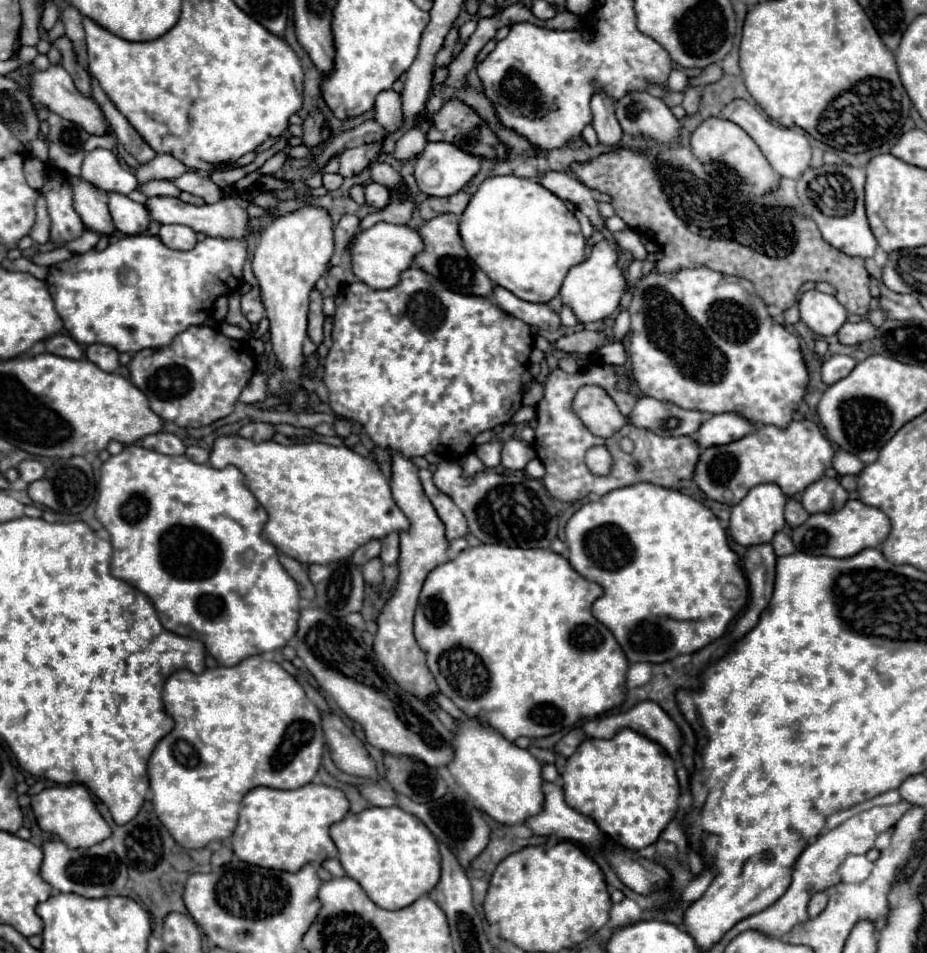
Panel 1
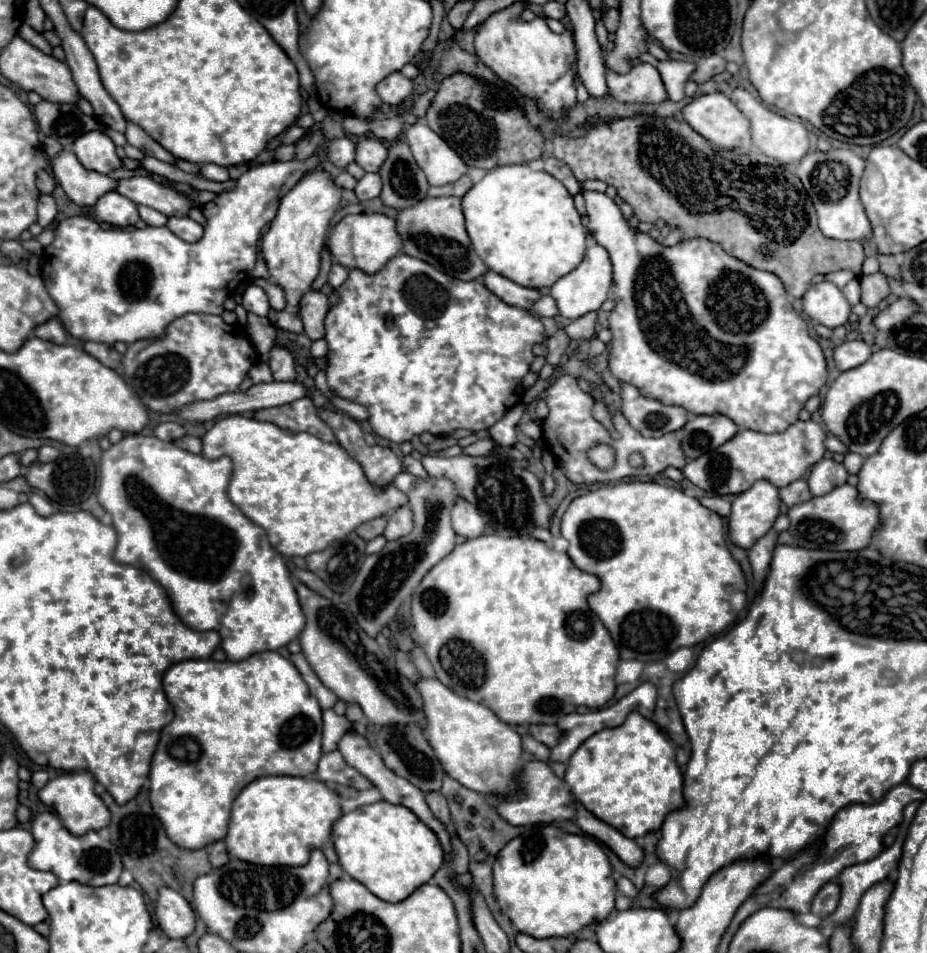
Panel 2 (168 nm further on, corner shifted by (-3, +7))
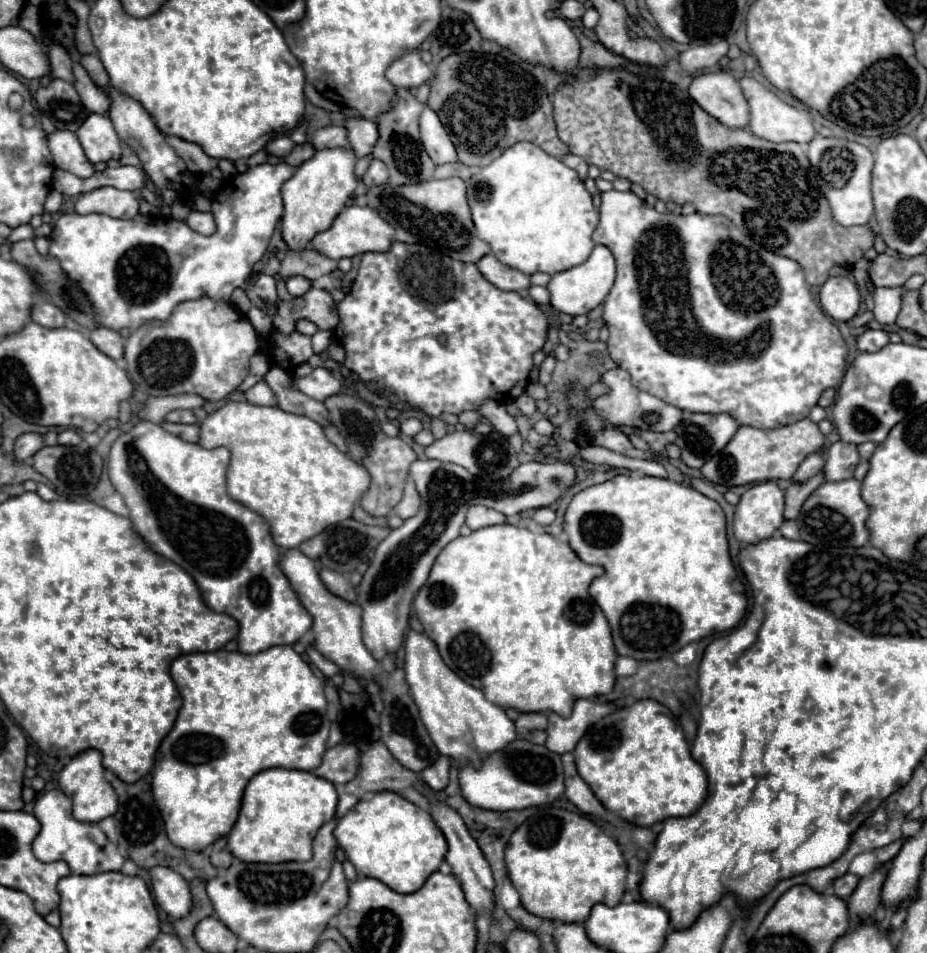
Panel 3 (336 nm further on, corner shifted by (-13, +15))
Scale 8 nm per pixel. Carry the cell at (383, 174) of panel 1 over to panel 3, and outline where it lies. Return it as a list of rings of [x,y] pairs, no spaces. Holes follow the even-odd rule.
[[[352,116],[346,120],[344,128],[348,130],[348,140],[358,158],[372,152],[374,144],[378,142],[378,126],[372,120],[362,116]]]

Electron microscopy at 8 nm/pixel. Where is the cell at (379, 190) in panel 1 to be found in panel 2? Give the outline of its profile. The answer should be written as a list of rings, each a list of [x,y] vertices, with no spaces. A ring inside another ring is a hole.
[[[364,174],[364,178],[358,180],[354,192],[356,192],[356,196],[358,196],[360,202],[366,202],[366,200],[378,198],[380,192],[382,192],[380,176],[378,176],[378,174]]]

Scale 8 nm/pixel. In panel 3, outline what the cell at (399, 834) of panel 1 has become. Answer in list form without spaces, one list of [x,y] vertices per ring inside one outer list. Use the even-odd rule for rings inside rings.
[[[376,792],[370,798],[360,800],[338,820],[334,836],[354,864],[358,876],[382,880],[402,894],[412,894],[422,888],[426,878],[440,868],[448,852],[446,838],[432,816],[396,792]]]

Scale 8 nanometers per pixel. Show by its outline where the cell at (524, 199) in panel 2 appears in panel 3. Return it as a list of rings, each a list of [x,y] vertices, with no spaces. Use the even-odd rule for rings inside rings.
[[[518,142],[506,148],[502,156],[472,174],[472,178],[466,182],[466,188],[476,236],[490,246],[492,254],[502,264],[524,274],[546,272],[552,276],[582,264],[582,260],[590,256],[594,248],[592,232],[598,224],[598,210],[592,204],[592,194],[572,168],[568,168],[560,158],[544,152],[540,146],[532,142]]]

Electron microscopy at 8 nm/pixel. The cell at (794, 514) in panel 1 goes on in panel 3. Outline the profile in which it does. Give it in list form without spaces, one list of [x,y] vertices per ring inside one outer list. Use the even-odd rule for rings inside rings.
[[[810,454],[810,456],[806,456],[806,460],[798,466],[798,470],[796,470],[796,474],[792,476],[792,480],[796,480],[796,482],[802,482],[802,480],[808,480],[810,476],[814,476],[814,474],[818,474],[822,468],[824,468],[824,456],[822,454]]]

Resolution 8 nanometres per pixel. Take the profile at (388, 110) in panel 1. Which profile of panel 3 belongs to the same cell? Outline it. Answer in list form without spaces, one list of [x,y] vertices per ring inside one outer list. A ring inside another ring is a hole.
[[[410,50],[390,64],[386,78],[400,88],[418,88],[432,78],[432,70],[422,62],[420,50]]]

